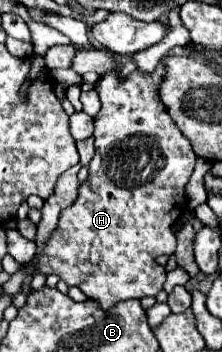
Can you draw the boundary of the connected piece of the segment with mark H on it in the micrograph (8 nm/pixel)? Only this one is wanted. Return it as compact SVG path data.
M160 59L152 73L136 69L124 81L118 73L102 75L96 85L102 109L94 117L96 155L90 161L90 177L80 185L78 201L62 211L58 229L48 239L44 255L34 269L44 275L56 273L68 287L80 287L82 293L86 293L88 299L98 301L104 311L118 301L156 297L166 279L166 271L156 263L156 257L170 255L176 249L176 235L170 227L186 209L186 183L194 171L196 155L190 141L166 113L160 99L162 79L164 59Z

